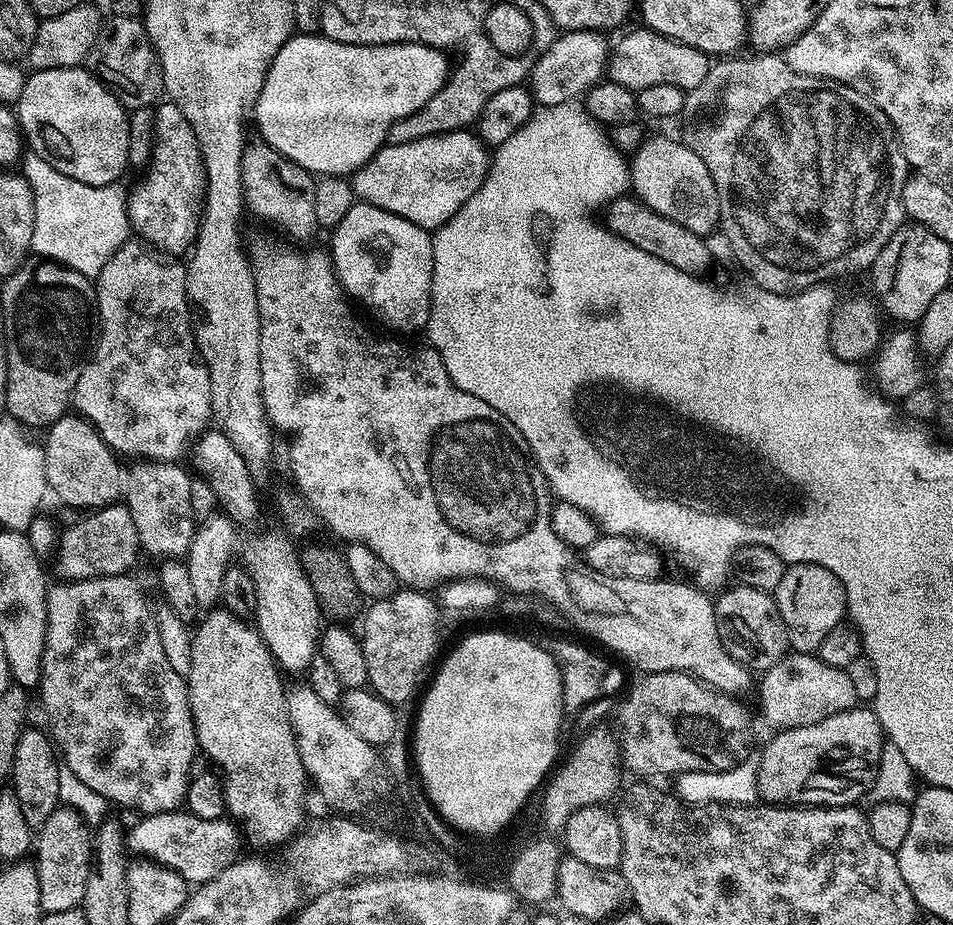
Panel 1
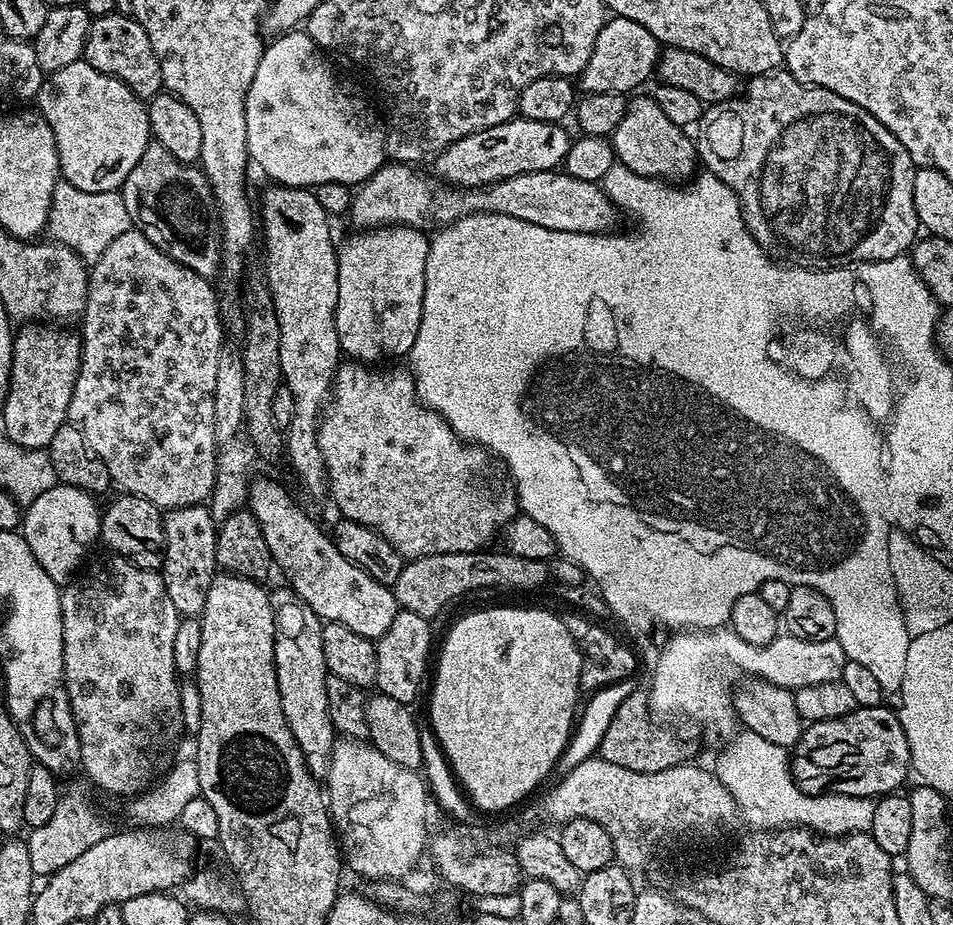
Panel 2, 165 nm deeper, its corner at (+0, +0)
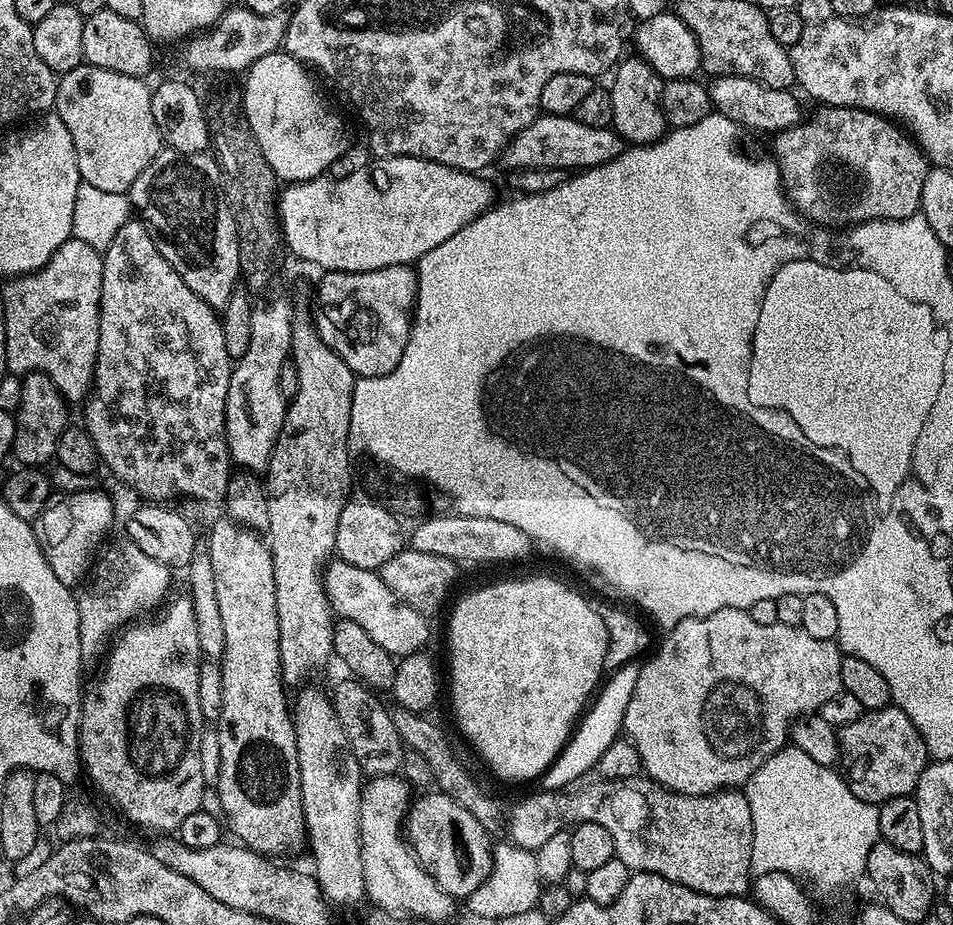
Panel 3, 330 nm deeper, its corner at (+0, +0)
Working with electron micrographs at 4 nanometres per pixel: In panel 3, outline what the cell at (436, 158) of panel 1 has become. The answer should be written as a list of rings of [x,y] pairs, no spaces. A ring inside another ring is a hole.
[[[541,114],[536,117],[536,121],[530,126],[526,126],[526,130],[522,130],[504,147],[502,153],[502,164],[508,170],[520,168],[540,168],[554,167],[564,168],[567,170],[583,170],[585,168],[597,168],[599,164],[605,164],[613,160],[622,150],[622,141],[620,135],[611,127],[595,128],[594,126],[586,126],[582,122],[578,122],[575,115],[570,116],[549,116]]]

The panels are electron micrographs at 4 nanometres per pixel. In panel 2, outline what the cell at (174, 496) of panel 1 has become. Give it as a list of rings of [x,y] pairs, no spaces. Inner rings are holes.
[[[204,504],[171,509],[164,516],[164,566],[162,575],[170,602],[181,617],[200,618],[204,615],[210,582],[218,575],[216,534],[218,524],[212,520]]]

